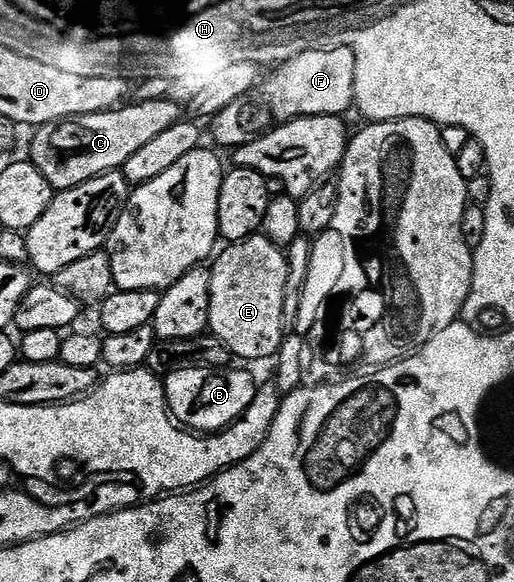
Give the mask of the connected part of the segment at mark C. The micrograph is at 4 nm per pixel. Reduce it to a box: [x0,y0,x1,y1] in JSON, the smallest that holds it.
[28,99,183,191]

